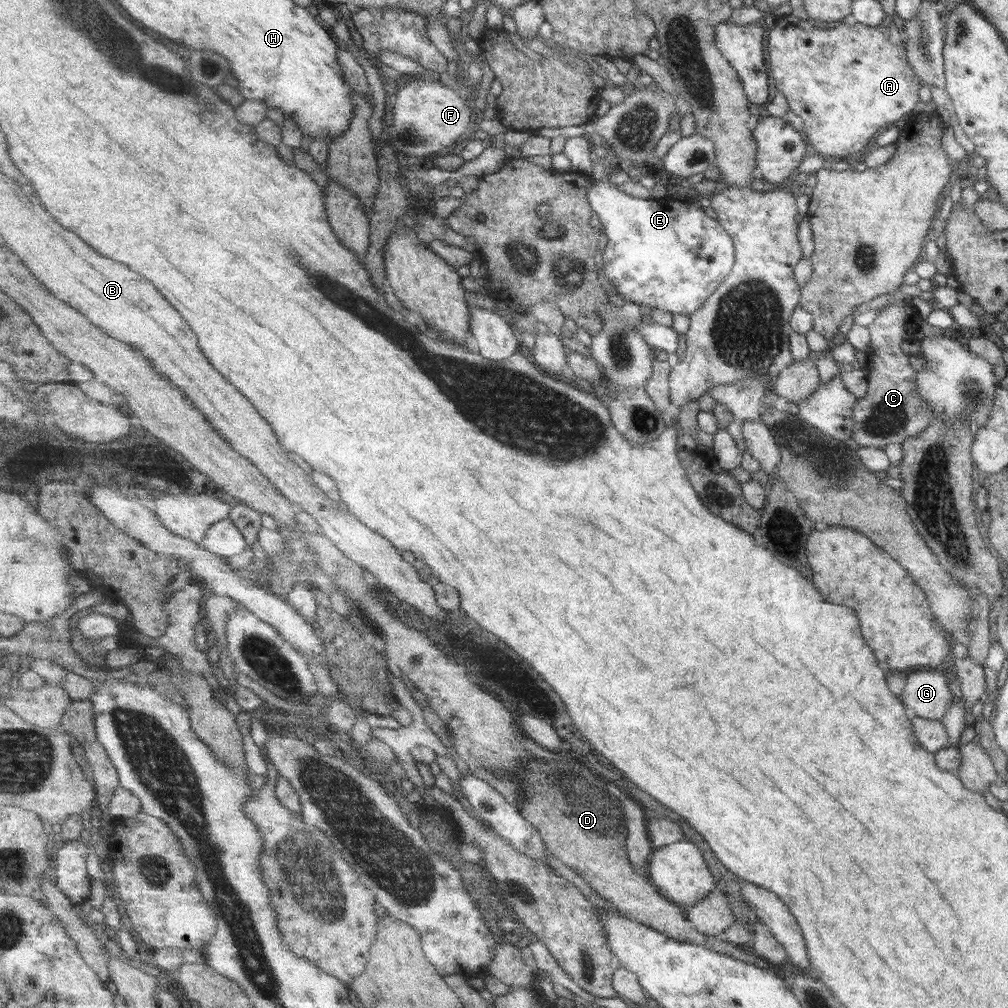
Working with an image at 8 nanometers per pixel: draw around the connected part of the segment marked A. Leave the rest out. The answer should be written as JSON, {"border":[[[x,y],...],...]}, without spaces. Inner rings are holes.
{"border":[[[792,14],[782,15],[776,17],[767,35],[768,60],[777,92],[784,94],[790,110],[804,121],[803,135],[810,149],[810,157],[799,171],[819,166],[819,157],[846,158],[854,153],[862,153],[880,128],[895,125],[900,118],[911,115],[921,107],[919,94],[922,84],[908,64],[902,47],[902,31],[890,17],[885,16],[880,26],[868,26],[860,22],[847,25],[843,22],[836,28],[823,28],[810,19],[800,19]]]}

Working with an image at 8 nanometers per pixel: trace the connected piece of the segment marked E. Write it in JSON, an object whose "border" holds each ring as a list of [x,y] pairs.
{"border":[[[596,180],[590,183],[591,206],[601,219],[609,240],[602,252],[605,275],[627,302],[648,306],[651,310],[664,310],[673,315],[695,314],[734,267],[735,248],[732,238],[717,220],[706,216],[698,203],[688,205],[670,196],[639,198],[620,189],[608,181]]]}

